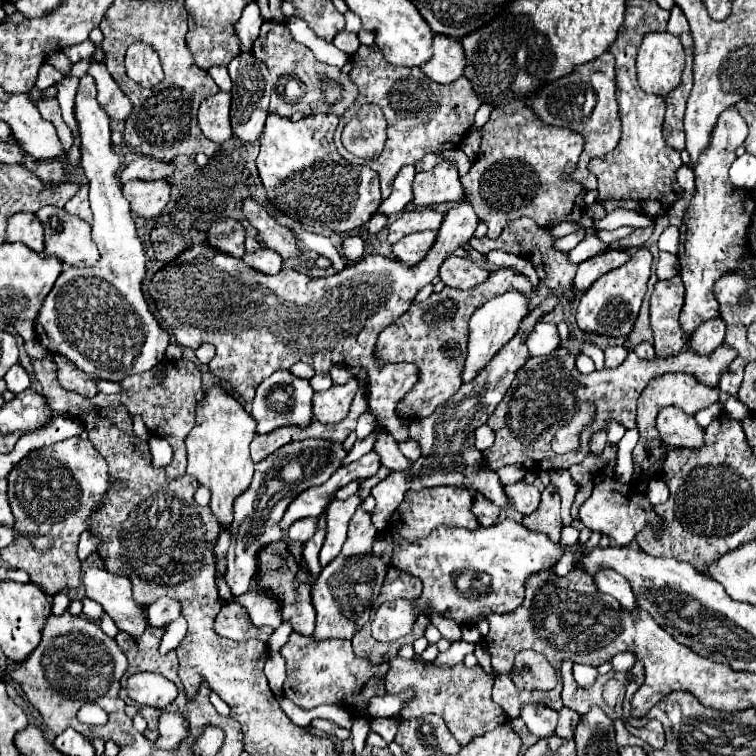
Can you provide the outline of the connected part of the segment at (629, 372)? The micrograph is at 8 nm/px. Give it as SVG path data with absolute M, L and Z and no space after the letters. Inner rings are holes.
M719 346L719 350L711 352L709 356L695 354L691 350L679 352L671 358L653 358L653 360L641 360L635 352L629 352L625 362L613 370L605 368L601 372L593 372L589 376L581 374L575 368L575 356L565 350L557 348L549 356L529 358L527 364L517 372L511 388L507 390L505 398L499 402L491 418L487 420L487 426L497 432L497 440L491 448L483 450L481 462L489 470L499 470L507 464L519 464L523 468L531 470L557 470L567 468L573 464L579 464L589 454L589 438L595 432L601 432L607 428L607 420L615 420L625 428L635 428L635 404L639 394L643 392L645 384L653 380L659 374L665 372L689 372L697 376L707 386L717 386L719 376L727 370L727 366L735 358L735 350L731 346ZM581 402L593 402L597 406L597 422L583 432L583 450L569 452L565 456L557 456L549 442L553 434L567 424L567 420L577 412Z

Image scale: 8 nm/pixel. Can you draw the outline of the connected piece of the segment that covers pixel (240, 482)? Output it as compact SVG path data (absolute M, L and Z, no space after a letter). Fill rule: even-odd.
M213 384L203 400L197 402L195 426L187 436L187 472L197 478L199 484L211 488L211 508L223 528L229 528L233 518L233 500L247 490L253 476L253 460L249 456L249 444L255 436L255 418L245 412L239 400L221 384Z

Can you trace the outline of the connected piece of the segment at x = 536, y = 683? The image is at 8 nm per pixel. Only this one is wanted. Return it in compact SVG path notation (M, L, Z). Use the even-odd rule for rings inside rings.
M523 650L516 655L514 660L515 672L512 681L515 686L525 690L551 690L557 686L557 672L549 664L549 660L535 652ZM523 666L528 666L527 672L522 671Z

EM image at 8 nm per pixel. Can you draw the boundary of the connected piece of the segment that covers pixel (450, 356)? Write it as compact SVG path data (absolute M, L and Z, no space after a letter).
M501 268L491 272L487 282L469 288L469 290L455 290L455 288L443 288L441 292L433 292L425 302L411 302L409 310L399 316L391 326L387 326L377 342L373 356L389 362L413 362L419 366L419 382L415 384L415 390L405 396L405 400L399 402L397 414L409 416L407 420L427 418L433 414L433 410L439 404L445 404L463 384L461 372L463 372L463 350L467 348L469 338L469 318L471 314L483 306L487 300L505 294L507 290L519 290L525 296L531 296L531 282L509 268Z

